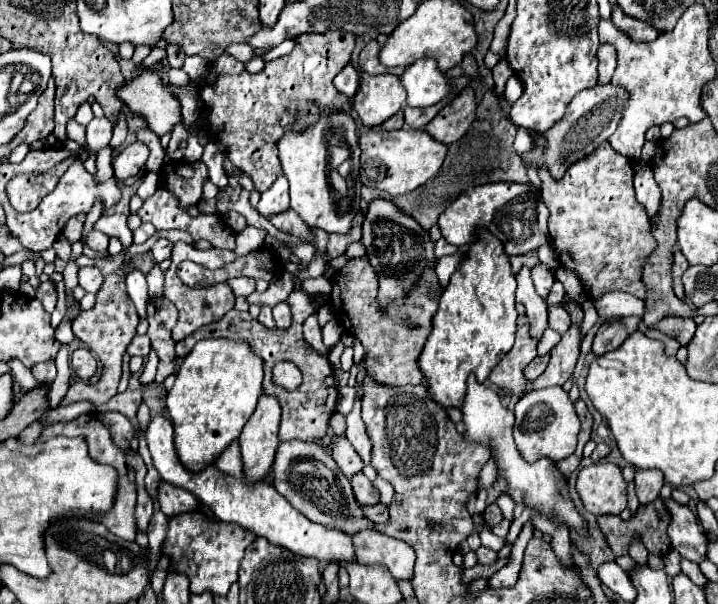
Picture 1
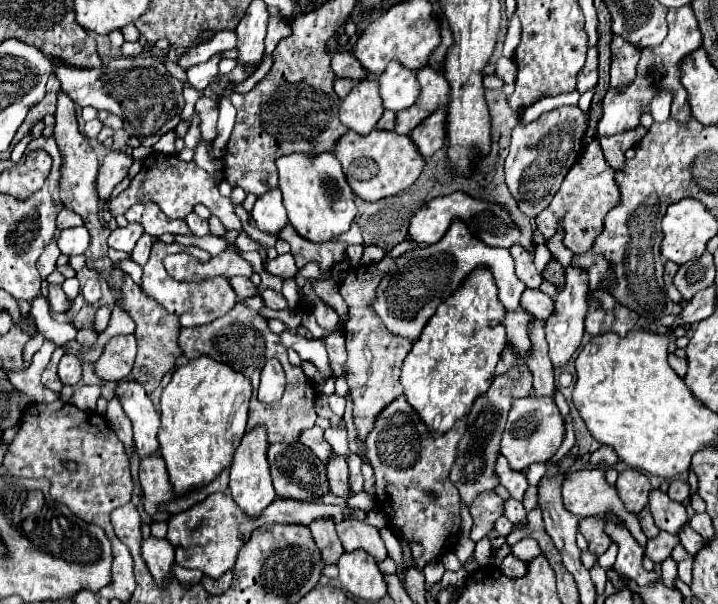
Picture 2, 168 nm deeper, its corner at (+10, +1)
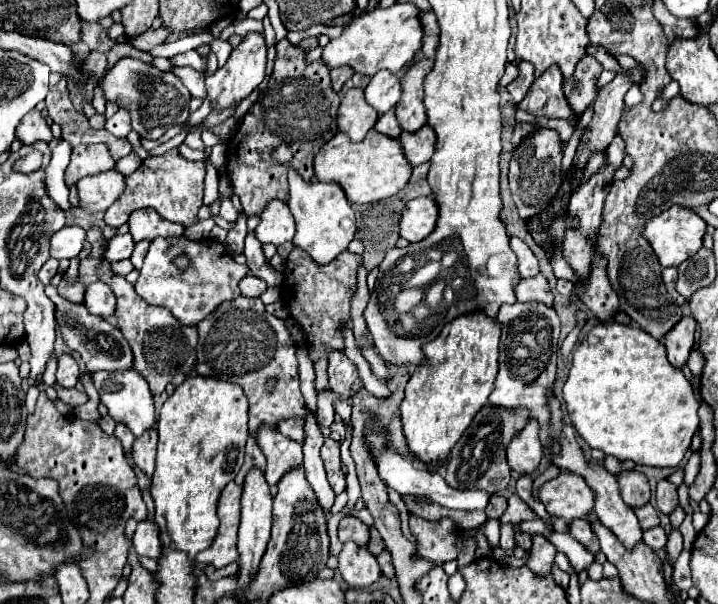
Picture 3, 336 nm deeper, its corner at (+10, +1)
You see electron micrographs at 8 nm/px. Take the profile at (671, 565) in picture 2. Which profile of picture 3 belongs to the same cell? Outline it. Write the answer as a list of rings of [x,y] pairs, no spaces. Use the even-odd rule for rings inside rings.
[[[671,531],[669,533],[669,541],[667,541],[667,561],[671,565],[675,565],[675,561],[681,555],[681,551],[683,551],[683,537],[681,537],[679,531]]]

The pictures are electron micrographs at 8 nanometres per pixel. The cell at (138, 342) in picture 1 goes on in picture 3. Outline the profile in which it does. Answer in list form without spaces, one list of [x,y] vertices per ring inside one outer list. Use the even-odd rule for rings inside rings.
[[[47,285],[45,287],[45,293],[47,297],[55,303],[57,311],[55,311],[55,317],[57,317],[57,325],[61,327],[61,333],[63,333],[63,339],[65,343],[75,349],[83,361],[85,361],[85,367],[95,373],[95,371],[109,371],[109,373],[117,373],[117,371],[125,371],[129,367],[133,367],[133,351],[129,347],[129,343],[125,341],[123,333],[113,327],[111,323],[107,323],[103,317],[95,317],[91,315],[85,305],[77,305],[77,303],[69,303],[65,301],[57,289],[53,285]]]

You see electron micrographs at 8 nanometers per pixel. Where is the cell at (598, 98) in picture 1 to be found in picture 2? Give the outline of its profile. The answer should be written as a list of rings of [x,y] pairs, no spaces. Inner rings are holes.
[[[559,107],[543,113],[531,123],[519,123],[513,129],[511,149],[505,161],[505,181],[523,215],[535,219],[549,207],[553,195],[559,191],[561,181],[579,157],[585,129],[587,113],[583,113],[579,107]]]

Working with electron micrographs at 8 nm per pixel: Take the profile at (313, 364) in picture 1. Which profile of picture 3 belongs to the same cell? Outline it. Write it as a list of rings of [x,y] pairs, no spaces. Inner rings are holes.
[[[237,297],[233,301],[225,301],[225,305],[217,307],[205,321],[197,325],[199,343],[197,343],[197,363],[195,373],[237,383],[243,387],[249,399],[249,441],[245,447],[245,463],[235,477],[235,483],[243,483],[243,477],[251,467],[265,469],[263,465],[263,451],[257,443],[257,431],[261,427],[277,429],[281,421],[289,417],[307,417],[305,399],[299,391],[299,373],[297,373],[297,359],[295,359],[295,343],[285,329],[285,321],[273,317],[265,311],[261,299],[247,299]],[[275,377],[277,387],[273,393],[263,393],[263,385],[267,379]]]

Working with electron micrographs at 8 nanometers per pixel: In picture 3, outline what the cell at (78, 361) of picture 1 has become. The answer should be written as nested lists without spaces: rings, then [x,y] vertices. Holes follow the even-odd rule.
[[[61,355],[59,357],[59,367],[57,367],[57,383],[63,387],[75,387],[79,381],[79,365],[71,355]]]

